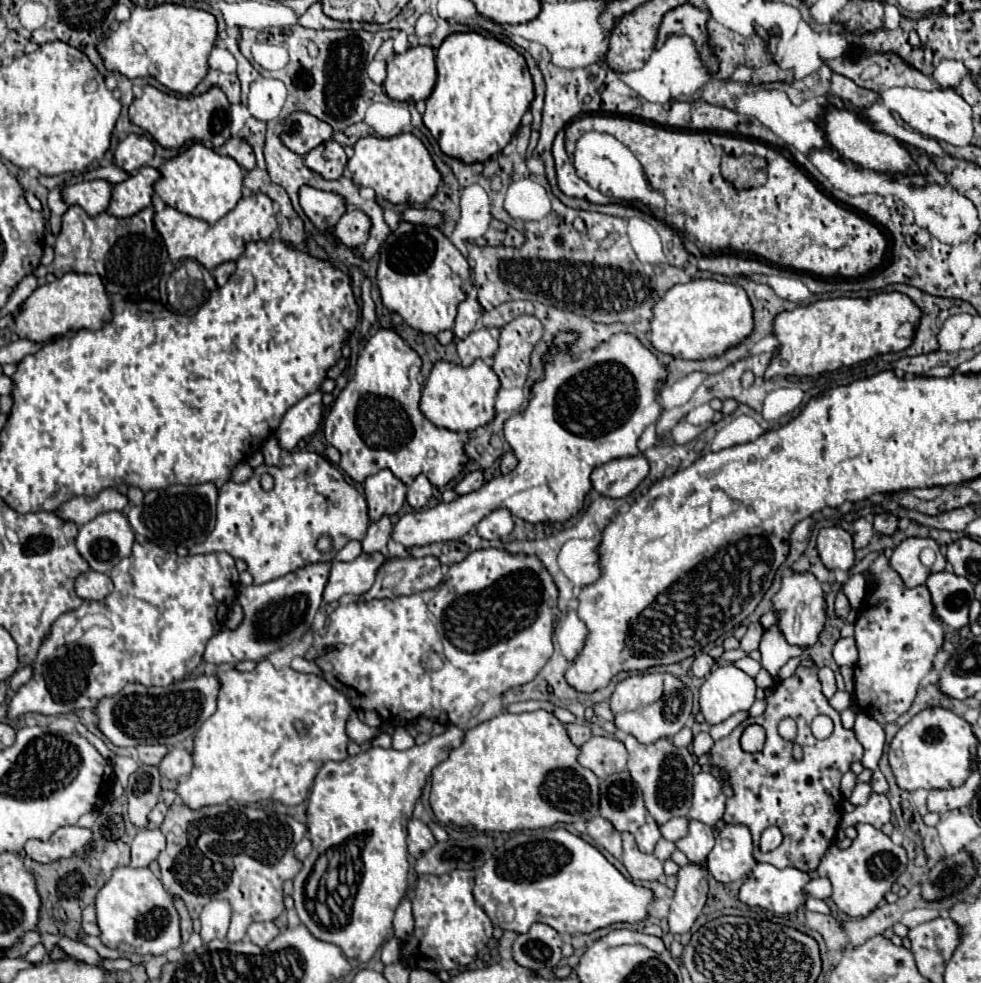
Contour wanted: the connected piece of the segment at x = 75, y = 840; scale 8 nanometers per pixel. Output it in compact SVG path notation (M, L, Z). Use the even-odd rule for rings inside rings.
M63 826L45 842L27 840L25 852L29 858L47 864L57 858L69 858L75 854L83 854L89 844L93 844L91 830L79 828L79 826Z

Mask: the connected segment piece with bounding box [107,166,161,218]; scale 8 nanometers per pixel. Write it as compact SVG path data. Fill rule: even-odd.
M141 168L129 176L129 180L113 186L111 204L107 208L109 214L115 218L129 218L139 210L151 206L153 184L161 178L159 170L155 168Z

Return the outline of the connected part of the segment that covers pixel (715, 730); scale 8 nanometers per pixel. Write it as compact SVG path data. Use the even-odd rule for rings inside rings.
M737 712L737 714L729 716L727 720L723 720L723 722L715 724L715 726L711 726L711 730L709 730L711 738L713 738L713 740L721 740L721 738L729 736L729 734L731 734L731 730L733 730L737 724L741 724L741 720L745 720L747 716L749 716L747 712Z

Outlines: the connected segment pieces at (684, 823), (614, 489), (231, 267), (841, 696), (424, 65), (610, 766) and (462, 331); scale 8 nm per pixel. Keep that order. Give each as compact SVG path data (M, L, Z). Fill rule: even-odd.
M671 818L661 826L661 834L665 840L677 842L687 834L687 828L689 828L689 818Z
M639 454L631 458L611 460L591 474L591 486L595 492L607 498L623 498L633 492L641 480L649 474L649 462Z
M223 262L221 266L217 266L213 270L213 278L217 280L219 286L223 286L223 282L227 282L227 278L235 272L235 262Z
M835 692L835 696L829 700L829 704L837 710L837 712L843 712L845 708L851 706L851 698L847 692Z
M417 46L417 48L409 48L405 54L397 54L391 62L387 62L387 80L383 86L391 100L419 102L429 98L429 94L435 88L435 82L437 82L435 52L431 46Z
M593 736L579 748L579 764L589 768L597 778L607 778L607 774L615 774L625 770L627 750L623 742L615 738Z
M477 300L461 302L457 306L457 318L455 318L455 326L453 326L455 340L467 338L467 334L473 330L473 324L477 322L479 316L481 316L481 306Z

